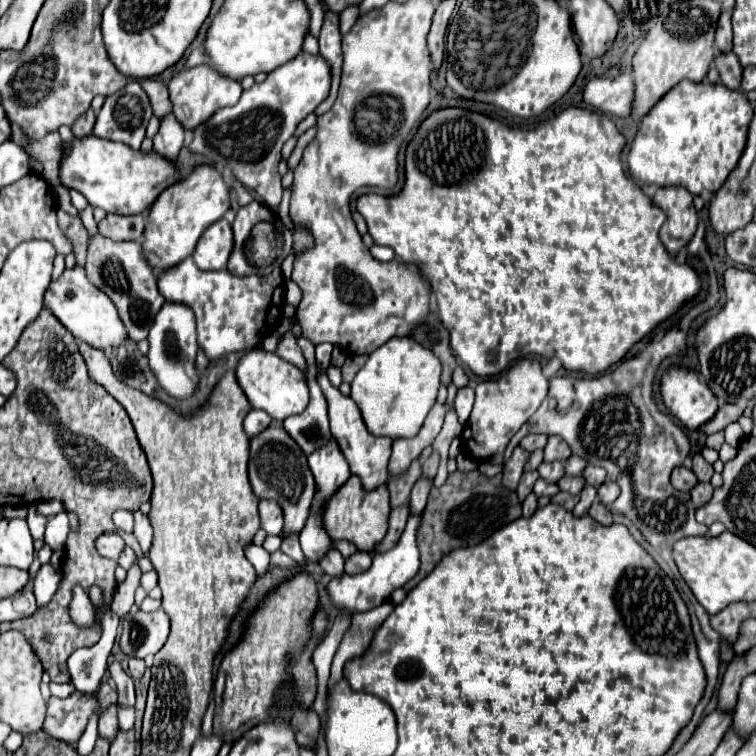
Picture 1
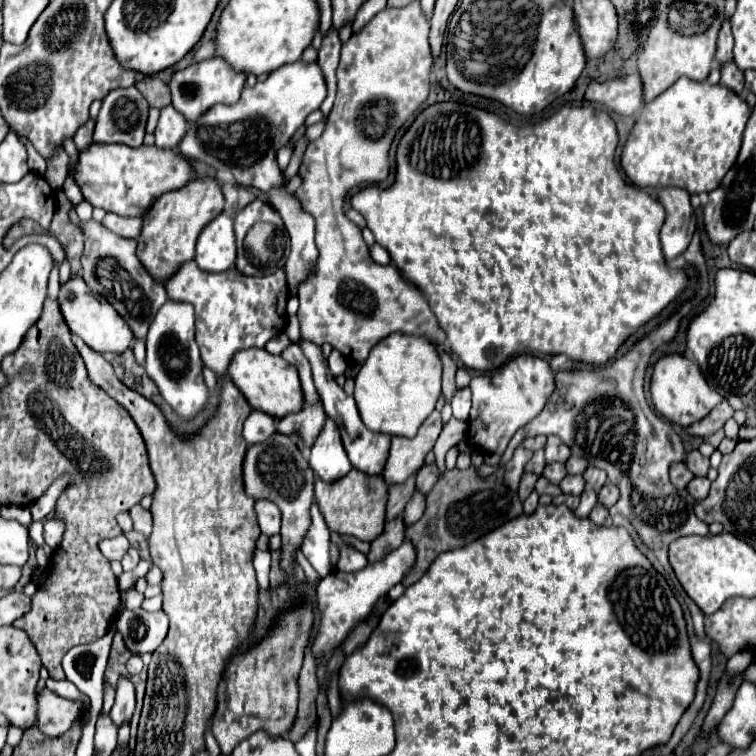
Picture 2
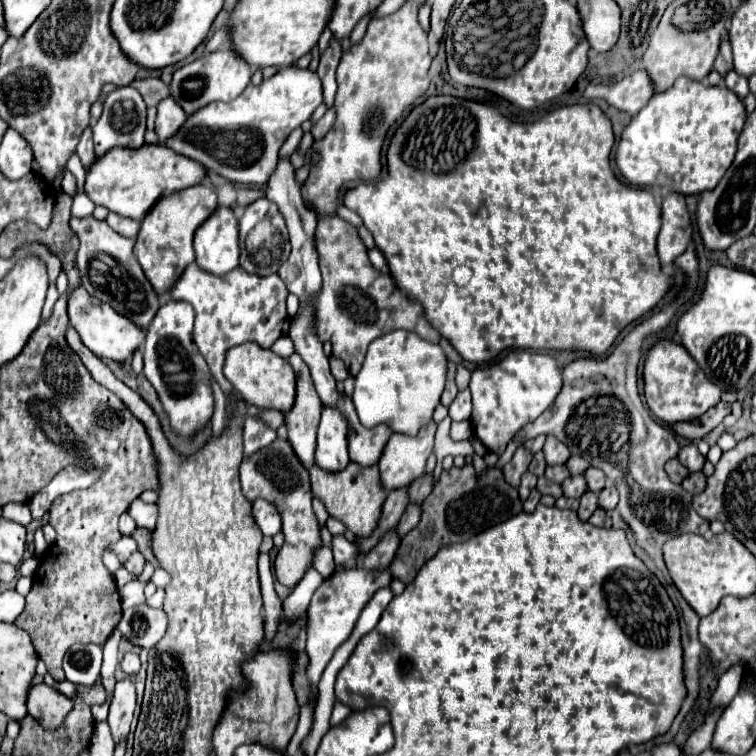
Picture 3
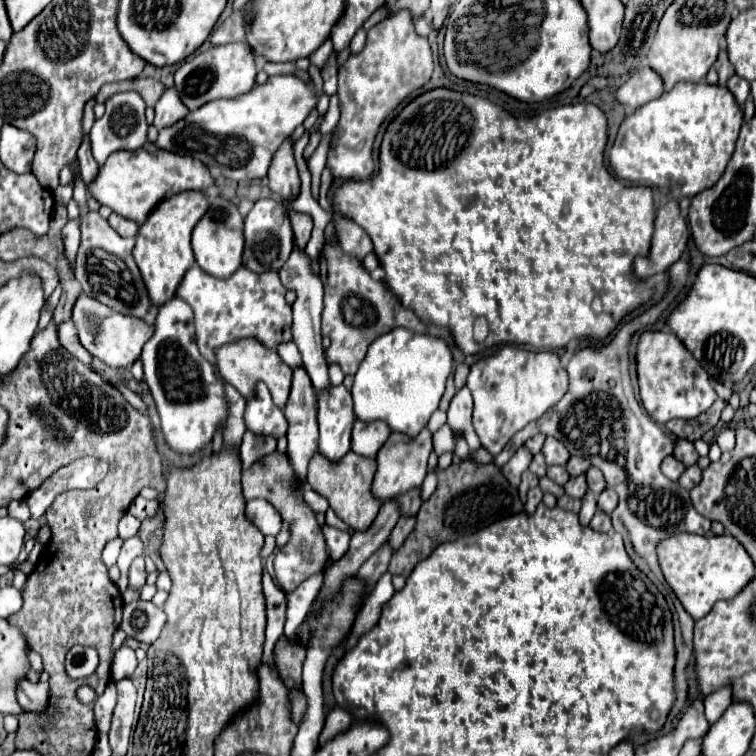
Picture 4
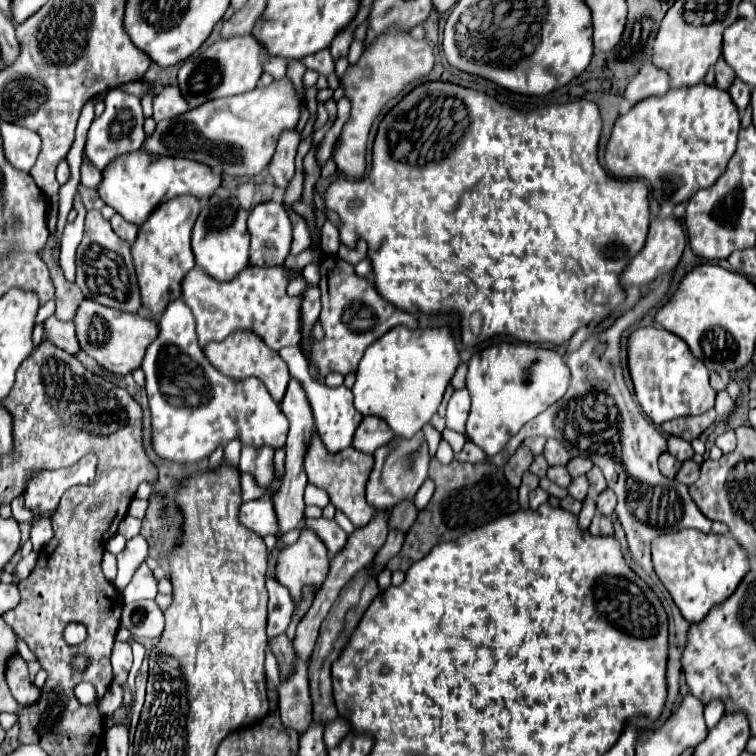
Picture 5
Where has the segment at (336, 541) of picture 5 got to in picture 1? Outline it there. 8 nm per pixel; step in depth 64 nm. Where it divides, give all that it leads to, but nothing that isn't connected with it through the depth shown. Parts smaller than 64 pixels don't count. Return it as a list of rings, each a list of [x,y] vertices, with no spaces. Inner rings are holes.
[[[356,552],[356,554],[352,554],[352,556],[346,558],[344,572],[346,574],[358,574],[358,572],[364,572],[368,568],[368,564],[372,564],[372,554],[368,554],[368,552]]]

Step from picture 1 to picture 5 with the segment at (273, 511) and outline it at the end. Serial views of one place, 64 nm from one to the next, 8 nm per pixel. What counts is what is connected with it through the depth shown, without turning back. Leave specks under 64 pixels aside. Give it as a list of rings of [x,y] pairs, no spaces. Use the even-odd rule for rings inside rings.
[[[260,498],[260,500],[244,502],[240,506],[238,518],[248,530],[252,530],[260,536],[276,534],[276,514],[272,512],[272,502],[270,500]]]

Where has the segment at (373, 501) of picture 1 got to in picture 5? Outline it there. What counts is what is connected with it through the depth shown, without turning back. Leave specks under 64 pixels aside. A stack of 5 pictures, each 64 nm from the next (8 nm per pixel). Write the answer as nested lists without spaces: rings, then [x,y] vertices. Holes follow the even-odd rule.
[[[314,430],[310,444],[306,448],[306,454],[304,454],[304,470],[308,474],[308,482],[324,488],[330,496],[330,502],[338,510],[342,510],[352,520],[352,524],[356,528],[364,526],[372,520],[374,512],[372,512],[372,508],[368,508],[368,504],[364,500],[364,484],[368,480],[368,472],[372,470],[372,456],[370,454],[364,454],[352,446],[332,454],[332,452],[328,452],[328,448],[322,444],[318,432]]]

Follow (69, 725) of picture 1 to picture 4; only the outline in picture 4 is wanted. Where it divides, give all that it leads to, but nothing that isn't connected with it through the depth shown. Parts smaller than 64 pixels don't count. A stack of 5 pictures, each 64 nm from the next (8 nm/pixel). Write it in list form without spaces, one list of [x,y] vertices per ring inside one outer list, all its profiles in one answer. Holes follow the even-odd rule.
[[[20,678],[16,686],[16,698],[28,712],[42,712],[48,706],[48,684],[32,684],[28,678]]]

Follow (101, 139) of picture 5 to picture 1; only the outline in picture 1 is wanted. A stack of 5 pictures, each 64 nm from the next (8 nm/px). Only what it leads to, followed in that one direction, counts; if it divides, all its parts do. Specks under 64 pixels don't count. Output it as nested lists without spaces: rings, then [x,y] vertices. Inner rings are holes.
[[[132,80],[130,84],[126,84],[122,90],[106,96],[106,102],[96,118],[96,126],[94,126],[94,136],[98,138],[106,138],[106,140],[112,140],[112,142],[122,142],[134,150],[140,150],[140,144],[146,136],[146,126],[148,126],[148,120],[152,116],[152,108],[150,108],[150,102],[148,102],[148,96],[146,92],[140,88],[140,82],[138,80]]]

